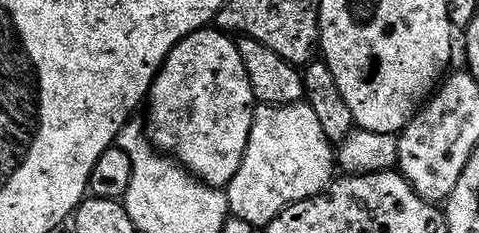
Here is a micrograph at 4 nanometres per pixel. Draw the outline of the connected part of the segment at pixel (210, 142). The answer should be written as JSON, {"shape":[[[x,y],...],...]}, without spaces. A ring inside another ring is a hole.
{"shape":[[[217,28],[198,30],[186,37],[166,59],[161,74],[154,81],[152,90],[156,96],[190,96],[198,112],[193,114],[166,114],[162,106],[154,110],[154,130],[158,130],[158,142],[162,146],[182,146],[182,158],[206,174],[212,182],[223,182],[229,187],[230,181],[242,163],[243,138],[249,134],[254,123],[256,91],[247,59],[242,59],[233,37]],[[218,118],[230,126],[226,131]]]}

